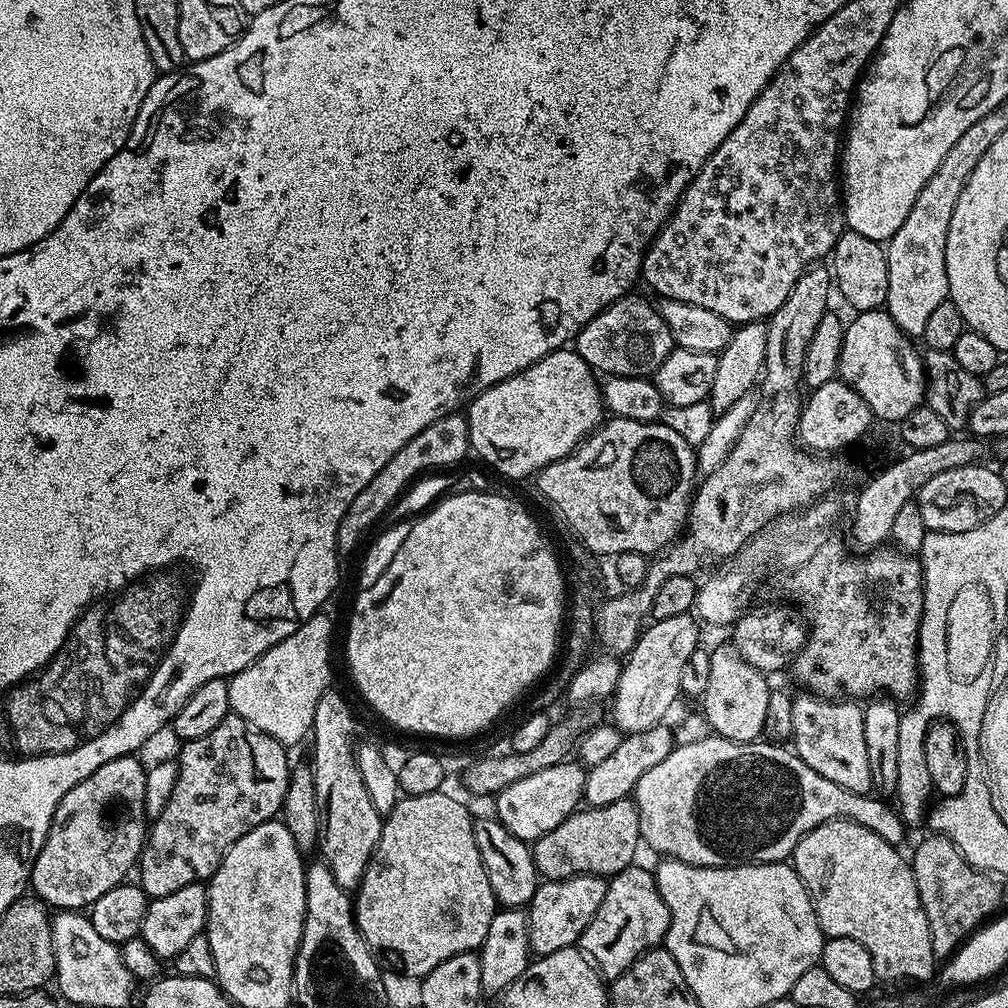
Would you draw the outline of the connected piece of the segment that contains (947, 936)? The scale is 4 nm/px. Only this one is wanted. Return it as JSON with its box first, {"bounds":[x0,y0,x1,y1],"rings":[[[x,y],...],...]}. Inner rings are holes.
{"bounds":[910,834,1000,958],"rings":[[[928,834],[928,837],[916,848],[916,853],[910,856],[912,873],[918,886],[918,894],[922,906],[926,910],[926,918],[930,922],[930,938],[934,946],[934,954],[938,958],[951,957],[954,952],[993,915],[992,911],[1000,904],[1000,888],[995,884],[989,873],[980,871],[959,852],[954,842],[937,834]]]}

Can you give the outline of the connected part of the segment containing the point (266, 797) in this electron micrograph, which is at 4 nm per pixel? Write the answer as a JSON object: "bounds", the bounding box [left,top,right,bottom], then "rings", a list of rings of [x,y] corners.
{"bounds":[138,714,290,900],"rings":[[[235,714],[222,718],[222,722],[218,722],[218,726],[214,726],[214,730],[210,730],[210,734],[206,734],[206,738],[185,740],[179,747],[178,763],[180,769],[178,770],[178,782],[174,782],[174,794],[170,794],[170,802],[166,802],[166,810],[162,810],[162,814],[151,821],[148,839],[144,841],[144,851],[141,852],[138,861],[138,873],[140,872],[138,883],[140,889],[154,900],[166,898],[166,894],[174,894],[174,890],[182,890],[182,886],[204,884],[211,880],[218,870],[222,858],[228,853],[230,846],[234,846],[234,842],[238,842],[238,838],[250,834],[250,830],[254,830],[254,826],[262,826],[262,822],[273,819],[281,811],[290,777],[289,749],[272,738],[270,734],[259,732],[258,729]]]}

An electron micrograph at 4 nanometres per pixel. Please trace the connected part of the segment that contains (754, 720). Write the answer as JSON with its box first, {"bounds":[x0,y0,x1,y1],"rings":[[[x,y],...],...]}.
{"bounds":[702,642,773,742],"rings":[[[732,642],[720,644],[711,649],[710,678],[702,695],[704,709],[702,715],[707,727],[713,733],[730,742],[759,741],[764,736],[766,709],[770,707],[770,694],[773,689],[768,685],[769,677],[746,662]]]}

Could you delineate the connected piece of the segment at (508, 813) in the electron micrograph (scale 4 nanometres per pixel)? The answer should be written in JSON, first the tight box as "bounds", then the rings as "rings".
{"bounds":[495,762,587,842],"rings":[[[579,762],[546,766],[546,770],[538,770],[538,774],[526,774],[526,778],[518,778],[514,786],[506,786],[506,790],[496,793],[495,819],[504,824],[506,830],[510,830],[518,839],[534,842],[542,838],[542,834],[554,830],[554,826],[566,822],[566,818],[570,818],[573,812],[581,807],[587,777],[584,765]]]}

